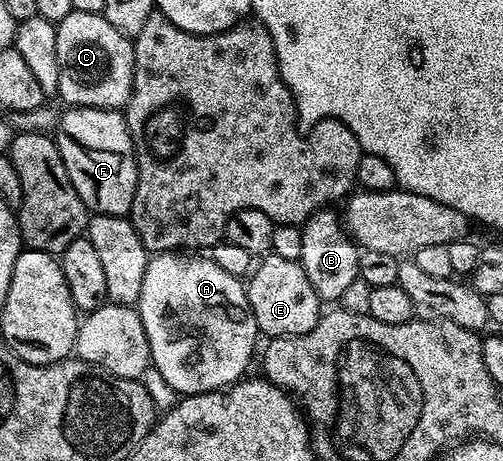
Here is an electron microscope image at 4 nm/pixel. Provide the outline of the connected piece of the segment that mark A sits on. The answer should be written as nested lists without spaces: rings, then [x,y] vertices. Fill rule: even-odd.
[[[184,251],[151,254],[150,276],[142,281],[138,312],[142,327],[146,327],[152,365],[162,371],[162,379],[166,379],[177,394],[212,393],[215,389],[227,389],[249,372],[248,364],[252,361],[258,330],[248,302],[248,291],[240,277],[222,271],[211,256],[189,255]]]

